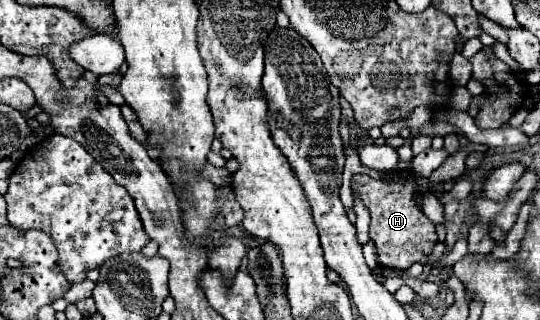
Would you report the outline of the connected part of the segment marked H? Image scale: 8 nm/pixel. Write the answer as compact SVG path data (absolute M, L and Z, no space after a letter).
M398 172L388 182L374 180L366 174L356 178L360 178L360 198L372 216L370 240L376 244L378 264L382 268L408 270L412 264L428 256L436 244L436 232L434 222L430 222L416 204L416 182L412 180L412 174Z

